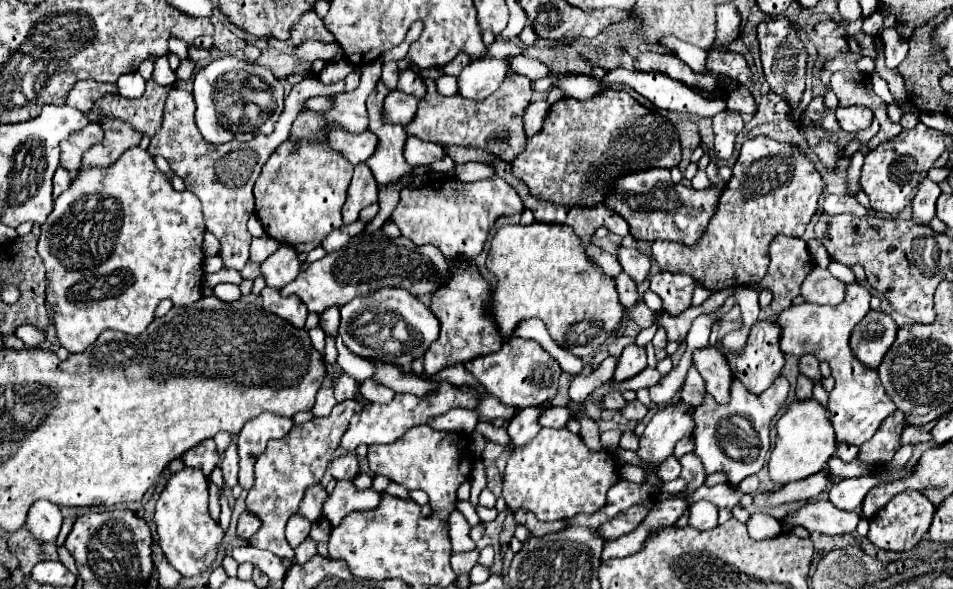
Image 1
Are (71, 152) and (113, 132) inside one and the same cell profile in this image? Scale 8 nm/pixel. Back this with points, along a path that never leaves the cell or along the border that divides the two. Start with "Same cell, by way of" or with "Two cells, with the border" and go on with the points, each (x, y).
Two cells, with the border (79, 171), (82, 156), (90, 148), (92, 148), (92, 146), (99, 144), (104, 139), (104, 129), (102, 128), (102, 125), (100, 123)

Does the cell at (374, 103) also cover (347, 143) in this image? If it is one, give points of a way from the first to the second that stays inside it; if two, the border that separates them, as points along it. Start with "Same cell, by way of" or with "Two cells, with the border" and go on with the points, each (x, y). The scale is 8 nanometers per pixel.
Two cells, with the border (365, 163), (365, 161), (371, 159), (374, 152), (379, 148), (380, 143), (380, 139), (369, 129)

